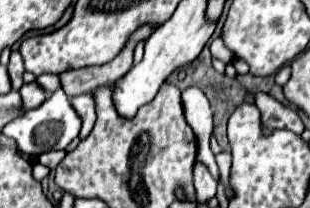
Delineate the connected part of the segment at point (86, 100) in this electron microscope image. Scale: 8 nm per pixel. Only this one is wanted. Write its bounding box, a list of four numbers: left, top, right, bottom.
[71,93,97,139]

